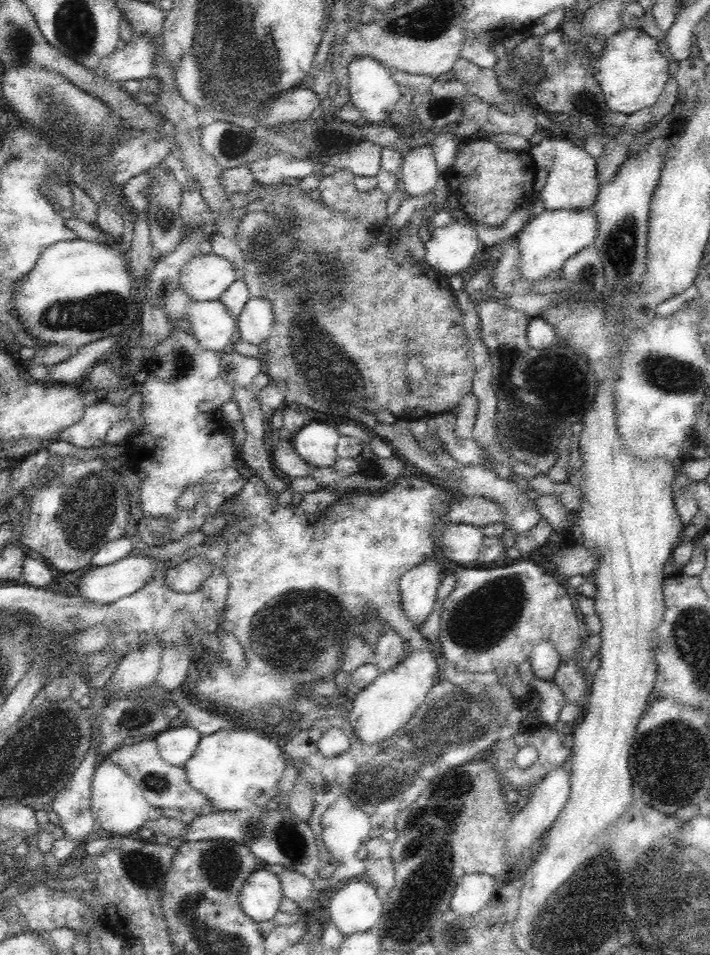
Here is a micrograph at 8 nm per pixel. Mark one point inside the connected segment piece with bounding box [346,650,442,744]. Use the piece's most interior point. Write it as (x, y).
(381, 708)

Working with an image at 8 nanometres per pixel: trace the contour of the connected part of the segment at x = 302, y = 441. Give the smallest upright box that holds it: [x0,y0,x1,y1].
[291,422,339,467]

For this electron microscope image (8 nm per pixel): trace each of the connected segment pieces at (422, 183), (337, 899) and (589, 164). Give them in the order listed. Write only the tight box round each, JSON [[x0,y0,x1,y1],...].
[[400,145,439,195],[330,880,383,936],[528,139,599,210]]

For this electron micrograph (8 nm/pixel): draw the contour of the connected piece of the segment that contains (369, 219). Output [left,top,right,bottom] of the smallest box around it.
[317,169,389,226]

